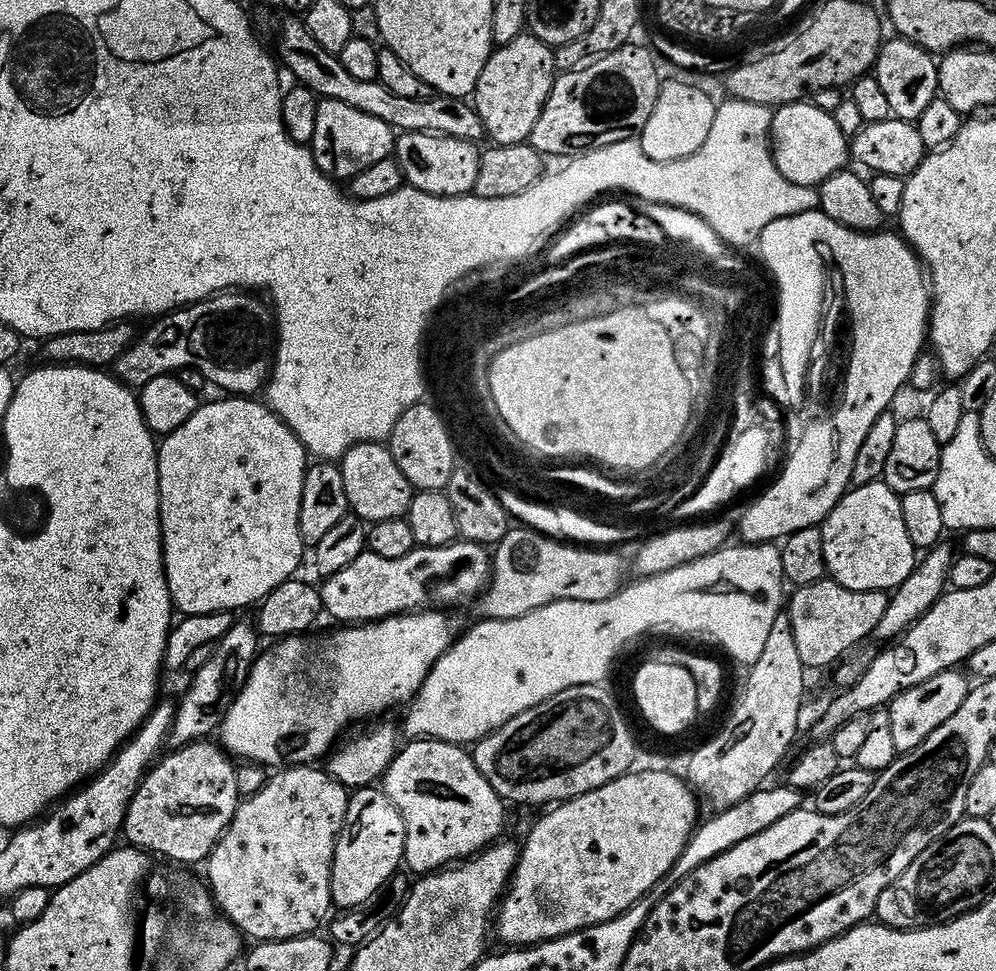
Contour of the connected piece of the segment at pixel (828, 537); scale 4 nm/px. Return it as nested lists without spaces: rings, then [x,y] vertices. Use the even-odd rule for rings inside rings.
[[[882,482],[849,487],[828,511],[819,529],[827,575],[850,590],[895,590],[916,566],[918,550],[910,542],[910,534],[906,534],[906,526],[902,523],[900,496]]]

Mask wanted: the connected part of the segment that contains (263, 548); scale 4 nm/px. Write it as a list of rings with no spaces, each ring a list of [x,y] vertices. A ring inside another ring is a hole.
[[[232,394],[228,400],[212,400],[209,404],[201,403],[178,426],[178,430],[167,433],[159,441],[156,450],[158,462],[158,490],[160,491],[160,541],[164,547],[164,573],[168,583],[168,593],[177,613],[193,616],[211,612],[232,612],[244,608],[247,604],[259,605],[265,596],[270,594],[282,582],[297,575],[296,567],[304,556],[306,545],[298,530],[298,506],[302,502],[302,478],[306,467],[306,453],[302,442],[288,429],[279,416],[273,414],[267,403],[244,394]]]

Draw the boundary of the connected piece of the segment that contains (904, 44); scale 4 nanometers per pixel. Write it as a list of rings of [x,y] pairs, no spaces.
[[[893,35],[893,40],[885,39],[874,65],[874,75],[882,95],[890,105],[892,116],[897,120],[916,121],[918,117],[938,98],[938,60],[933,53],[927,52],[922,46],[905,40],[903,36]]]

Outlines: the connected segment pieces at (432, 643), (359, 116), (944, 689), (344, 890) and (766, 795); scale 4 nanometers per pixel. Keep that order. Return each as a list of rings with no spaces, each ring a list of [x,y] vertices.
[[[444,610],[424,611],[399,612],[396,616],[383,616],[380,620],[332,626],[336,628],[329,632],[282,636],[269,643],[272,645],[253,660],[244,685],[231,697],[220,717],[218,740],[224,751],[233,757],[241,756],[241,761],[272,770],[297,764],[311,765],[319,761],[316,760],[319,756],[324,758],[331,753],[337,741],[345,735],[344,728],[350,727],[355,720],[379,717],[376,716],[379,712],[411,701],[434,662],[454,639],[452,624]]]
[[[321,99],[310,147],[318,170],[333,178],[350,178],[358,170],[366,170],[366,166],[392,156],[396,138],[397,133],[382,118],[362,114],[362,110],[354,110],[354,106],[346,106],[341,100]]]
[[[955,667],[948,668],[924,682],[919,682],[918,685],[902,690],[887,703],[890,735],[894,738],[897,753],[909,752],[926,742],[926,738],[930,738],[930,734],[934,734],[934,730],[938,730],[938,726],[942,726],[942,722],[946,722],[946,718],[950,718],[950,714],[958,710],[958,706],[962,706],[970,687],[970,680],[963,671],[961,672]]]
[[[379,787],[355,789],[348,797],[346,818],[334,846],[330,890],[337,909],[347,910],[366,902],[382,882],[397,875],[404,859],[404,823],[402,814]]]
[[[781,784],[774,788],[766,789],[766,786],[758,788],[745,798],[740,799],[734,805],[717,811],[714,817],[706,822],[701,821],[688,840],[688,845],[682,850],[682,854],[674,862],[670,873],[671,879],[676,882],[683,881],[702,862],[722,854],[742,838],[750,838],[750,834],[756,834],[764,830],[767,826],[773,825],[778,818],[785,817],[786,814],[792,813],[794,809],[801,807],[804,802],[803,793],[791,788],[787,784]]]

